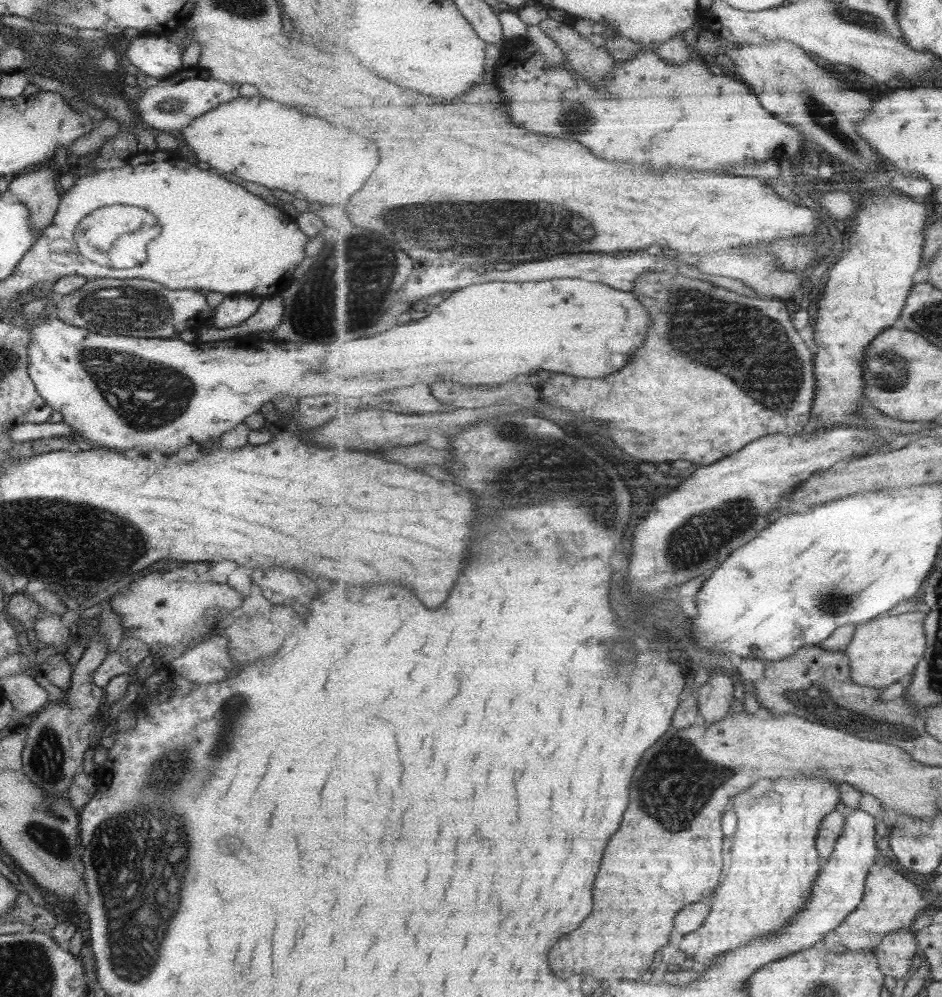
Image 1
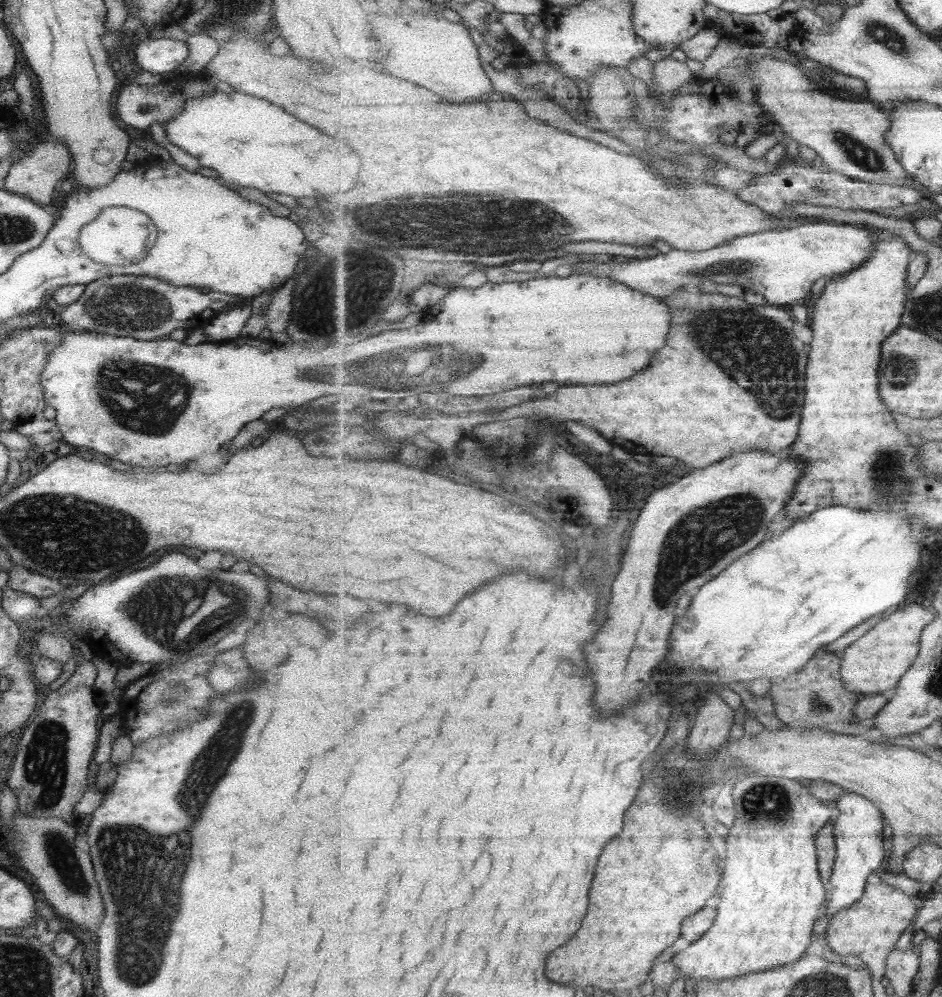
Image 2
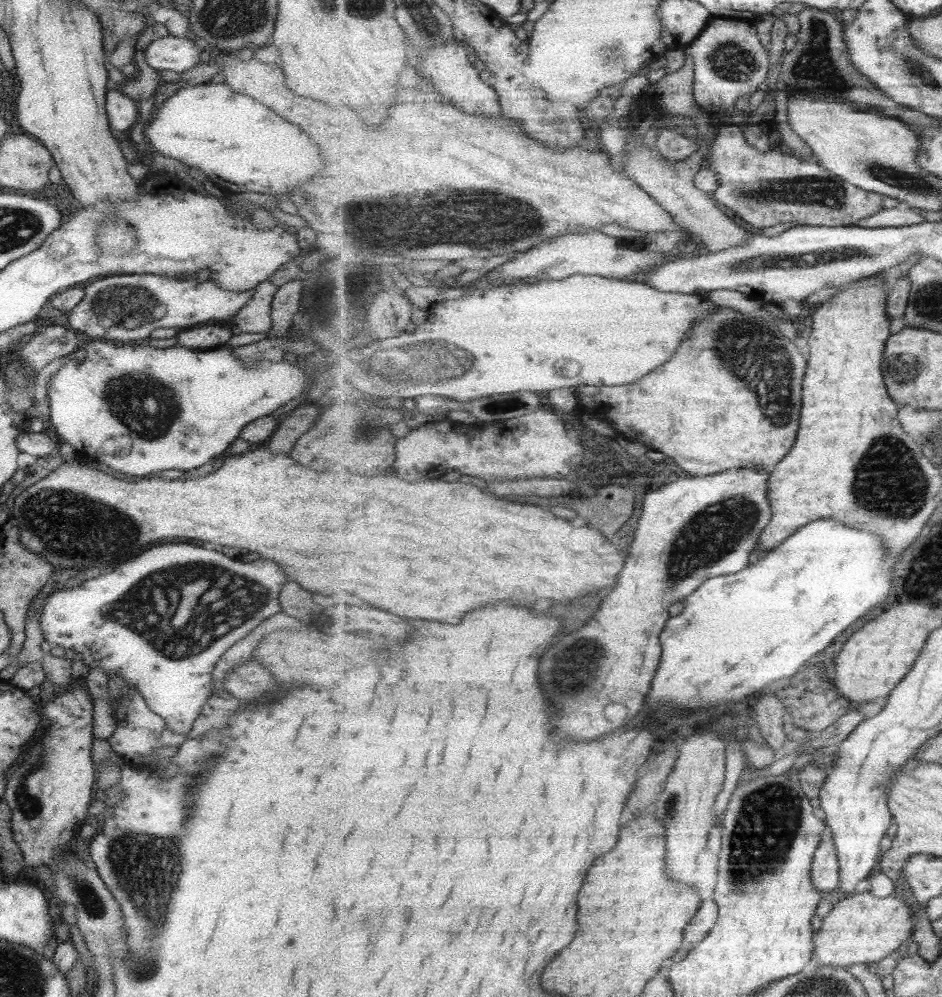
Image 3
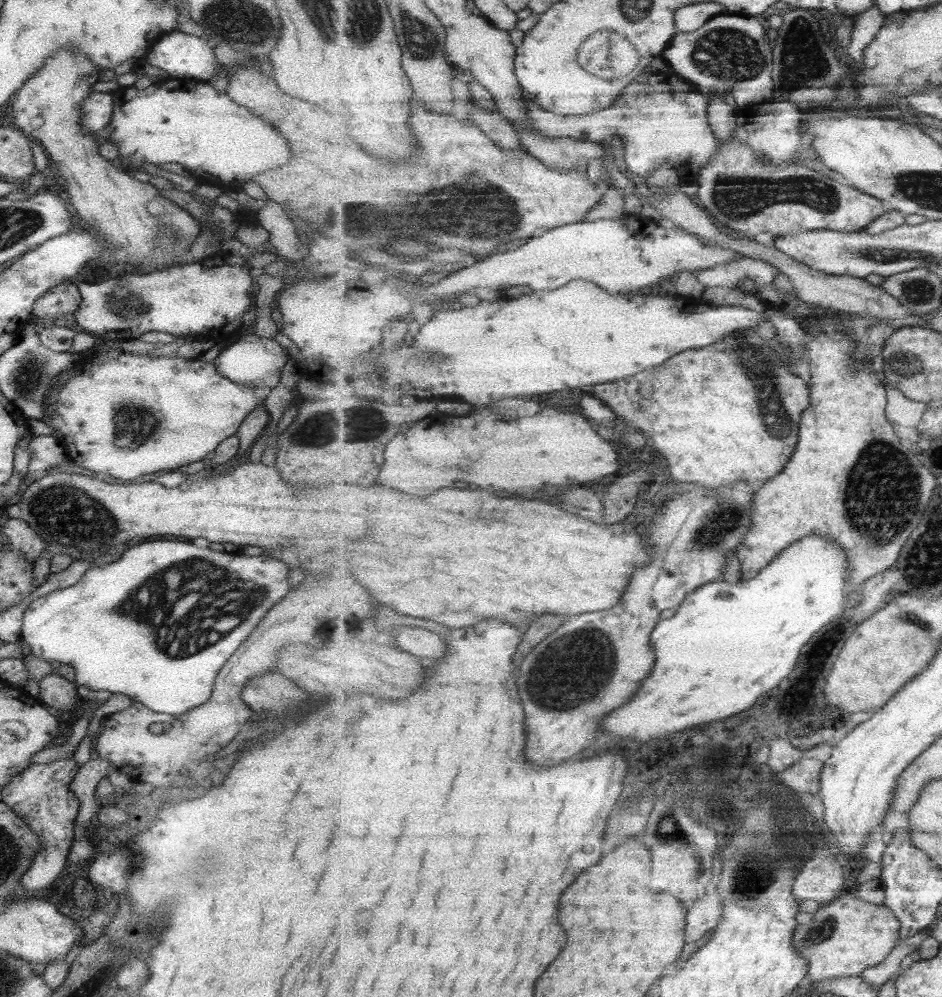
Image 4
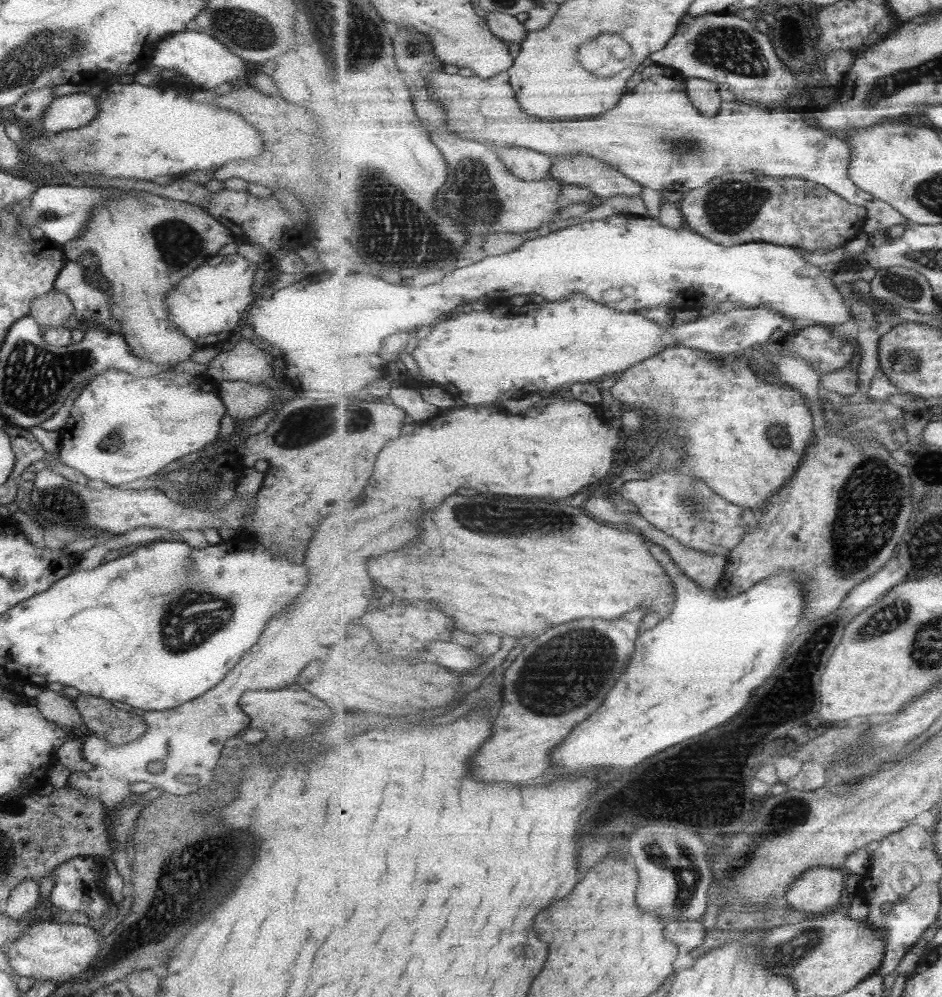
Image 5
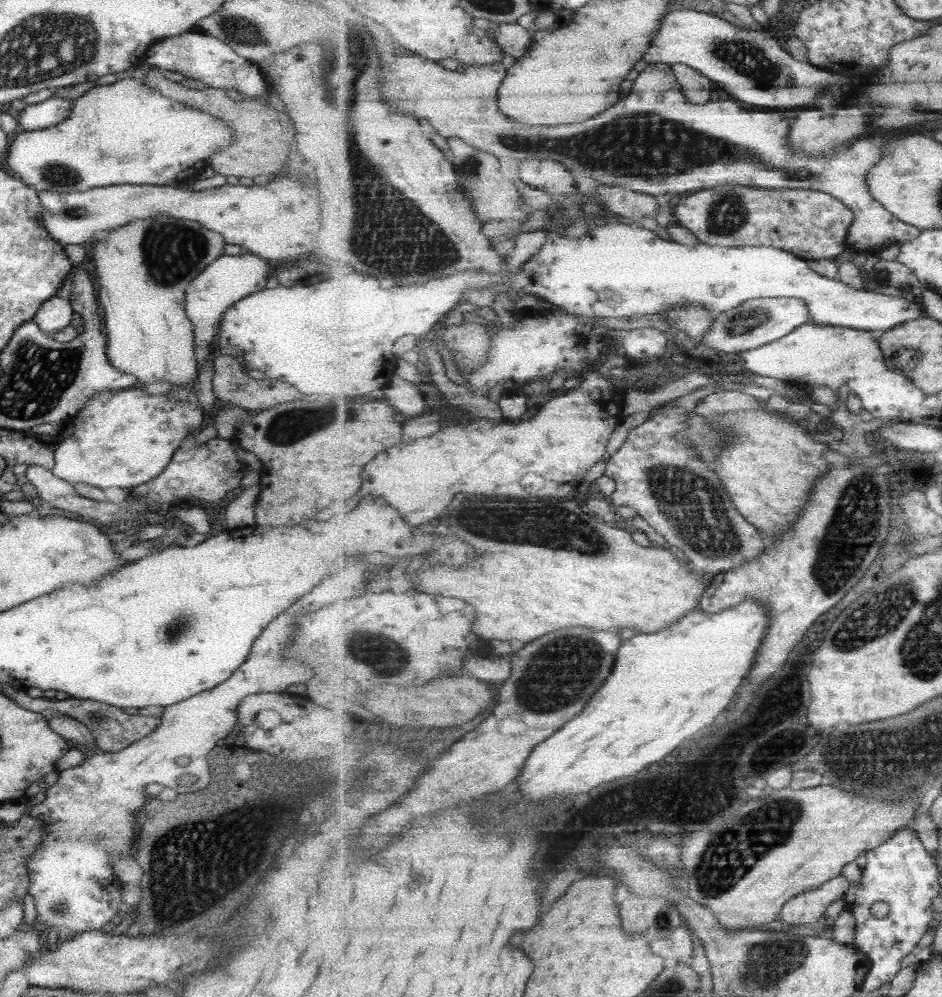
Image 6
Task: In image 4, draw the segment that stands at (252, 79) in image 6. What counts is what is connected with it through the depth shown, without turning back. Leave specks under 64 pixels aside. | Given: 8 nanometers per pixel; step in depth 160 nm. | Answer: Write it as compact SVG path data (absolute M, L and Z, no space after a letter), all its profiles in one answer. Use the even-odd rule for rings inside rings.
M171 32L157 39L150 48L147 63L175 79L208 82L217 70L217 59L211 46L195 36Z

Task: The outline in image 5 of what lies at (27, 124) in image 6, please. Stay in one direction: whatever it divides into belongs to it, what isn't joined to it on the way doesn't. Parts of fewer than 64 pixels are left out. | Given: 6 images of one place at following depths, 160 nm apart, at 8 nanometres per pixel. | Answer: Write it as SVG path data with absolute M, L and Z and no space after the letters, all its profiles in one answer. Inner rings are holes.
M87 93L55 97L42 112L41 130L55 133L73 130L86 125L96 112L96 97L90 97Z

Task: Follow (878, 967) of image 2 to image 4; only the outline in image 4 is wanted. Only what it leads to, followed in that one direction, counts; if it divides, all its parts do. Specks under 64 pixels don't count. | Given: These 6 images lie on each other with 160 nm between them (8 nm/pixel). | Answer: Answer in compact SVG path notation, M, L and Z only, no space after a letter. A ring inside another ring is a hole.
M844 892L831 903L821 905L810 923L798 926L794 934L794 947L810 962L809 977L813 981L853 977L861 975L867 968L878 966L890 956L901 938L901 928L902 922L890 906L867 902L866 899Z

